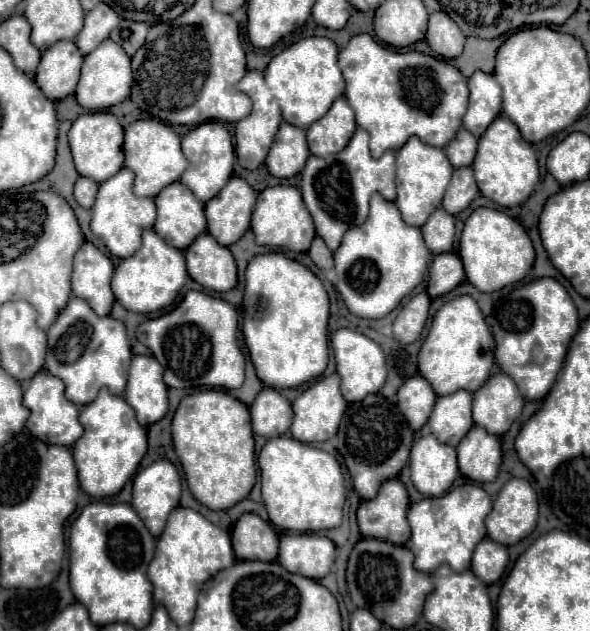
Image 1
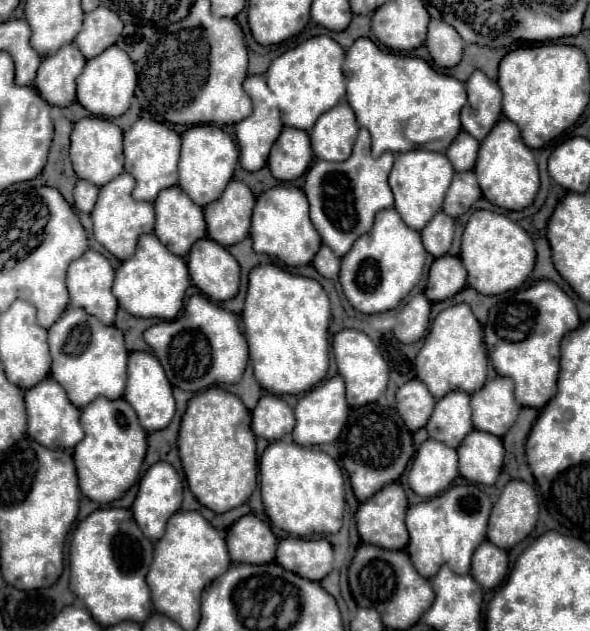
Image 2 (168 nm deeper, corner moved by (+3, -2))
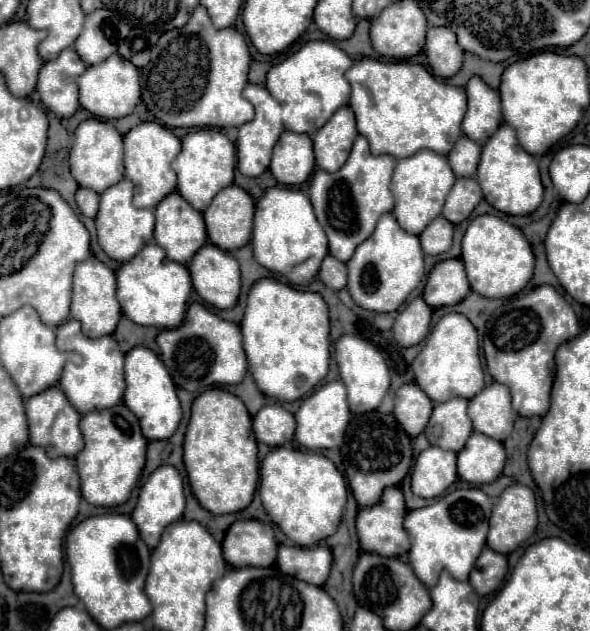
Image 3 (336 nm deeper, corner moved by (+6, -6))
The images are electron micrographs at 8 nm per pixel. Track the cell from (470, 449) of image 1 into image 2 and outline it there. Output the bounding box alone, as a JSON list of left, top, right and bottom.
[458,429,504,485]

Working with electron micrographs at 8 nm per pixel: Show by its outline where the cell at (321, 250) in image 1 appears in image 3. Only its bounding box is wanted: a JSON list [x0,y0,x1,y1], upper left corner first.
[319,255,347,291]

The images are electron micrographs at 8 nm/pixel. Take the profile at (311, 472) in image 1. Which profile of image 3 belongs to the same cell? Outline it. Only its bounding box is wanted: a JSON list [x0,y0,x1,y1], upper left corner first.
[261,447,347,547]

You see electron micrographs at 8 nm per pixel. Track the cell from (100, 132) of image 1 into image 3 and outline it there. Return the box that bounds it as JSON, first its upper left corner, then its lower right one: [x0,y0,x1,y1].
[69,119,125,193]

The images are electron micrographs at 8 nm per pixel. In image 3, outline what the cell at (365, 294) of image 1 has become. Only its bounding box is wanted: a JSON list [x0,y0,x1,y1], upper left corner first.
[347,213,425,313]

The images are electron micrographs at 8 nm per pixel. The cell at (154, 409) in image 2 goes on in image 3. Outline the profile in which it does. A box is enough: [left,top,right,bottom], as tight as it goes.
[123,347,183,441]

